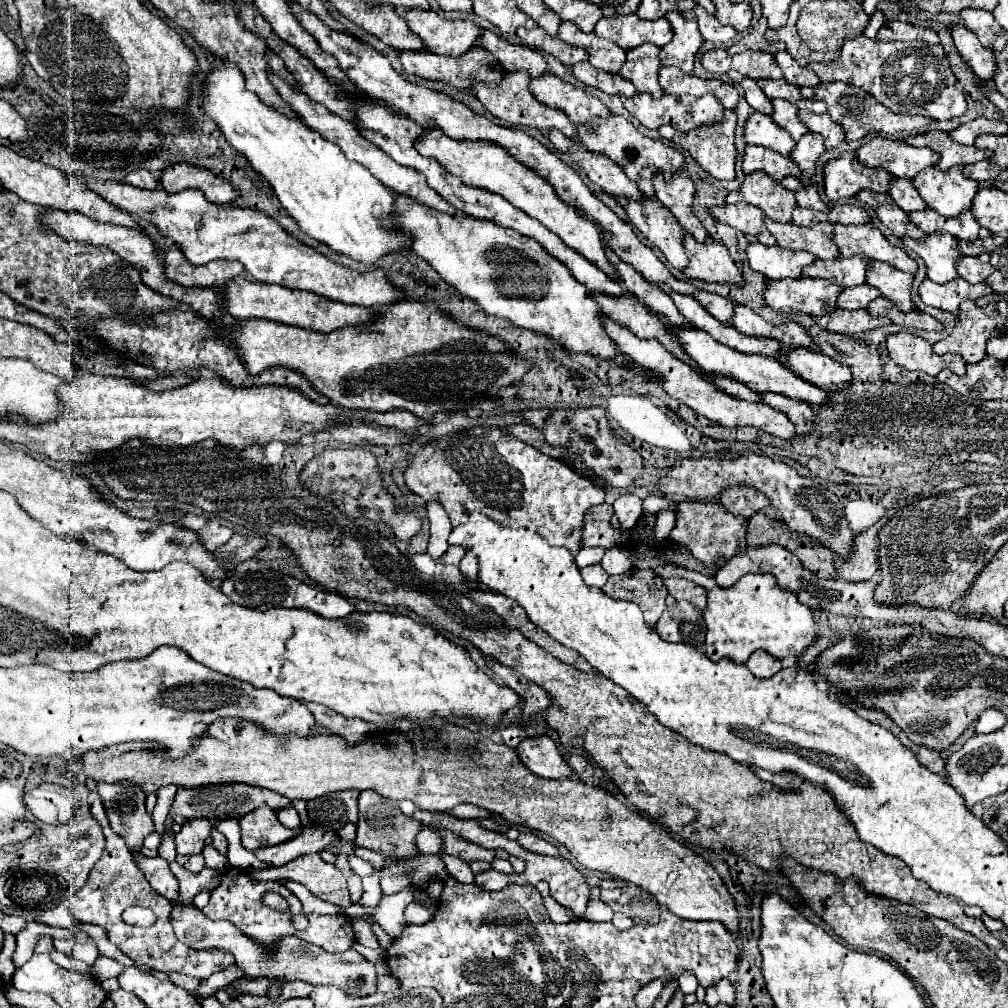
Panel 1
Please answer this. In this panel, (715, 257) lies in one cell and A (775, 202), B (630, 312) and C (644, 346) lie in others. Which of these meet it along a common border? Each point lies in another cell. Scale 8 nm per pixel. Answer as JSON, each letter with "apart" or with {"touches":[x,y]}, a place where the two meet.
{"A":"apart","B":"apart","C":"apart"}

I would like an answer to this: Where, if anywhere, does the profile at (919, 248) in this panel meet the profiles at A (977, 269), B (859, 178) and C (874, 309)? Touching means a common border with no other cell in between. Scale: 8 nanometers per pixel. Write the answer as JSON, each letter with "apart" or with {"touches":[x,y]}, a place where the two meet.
{"A":{"touches":[955,266]},"B":"apart","C":"apart"}

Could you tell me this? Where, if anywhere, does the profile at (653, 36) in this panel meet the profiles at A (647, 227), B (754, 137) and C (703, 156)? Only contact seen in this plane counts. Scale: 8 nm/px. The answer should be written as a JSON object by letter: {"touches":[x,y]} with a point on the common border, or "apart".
{"A":"apart","B":"apart","C":"apart"}

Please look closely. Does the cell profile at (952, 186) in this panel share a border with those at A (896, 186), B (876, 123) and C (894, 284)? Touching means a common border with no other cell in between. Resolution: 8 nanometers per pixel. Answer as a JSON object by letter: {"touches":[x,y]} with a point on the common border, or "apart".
{"A":{"touches":[919,193]},"B":"apart","C":"apart"}

